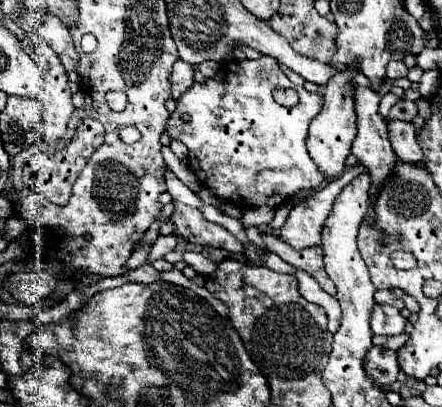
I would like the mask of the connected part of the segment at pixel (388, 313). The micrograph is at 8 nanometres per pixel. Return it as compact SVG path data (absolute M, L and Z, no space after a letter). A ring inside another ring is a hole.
M374 305L370 327L376 335L400 335L404 331L406 319L392 305Z

